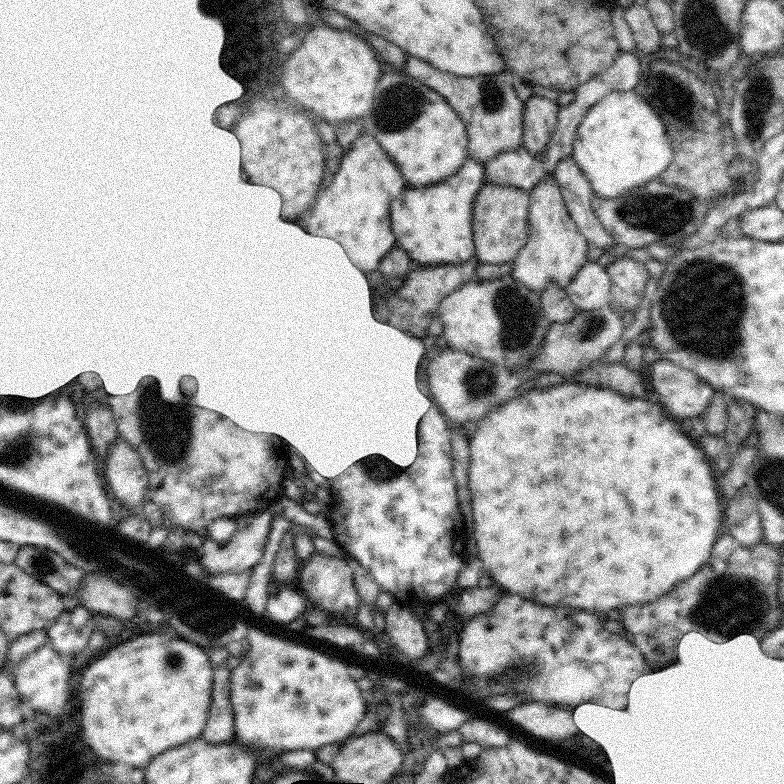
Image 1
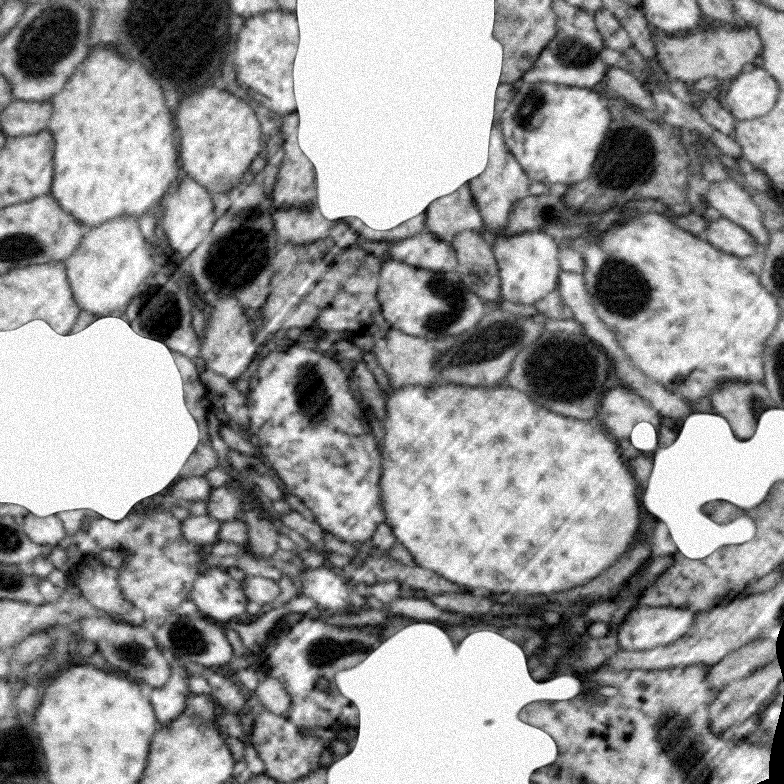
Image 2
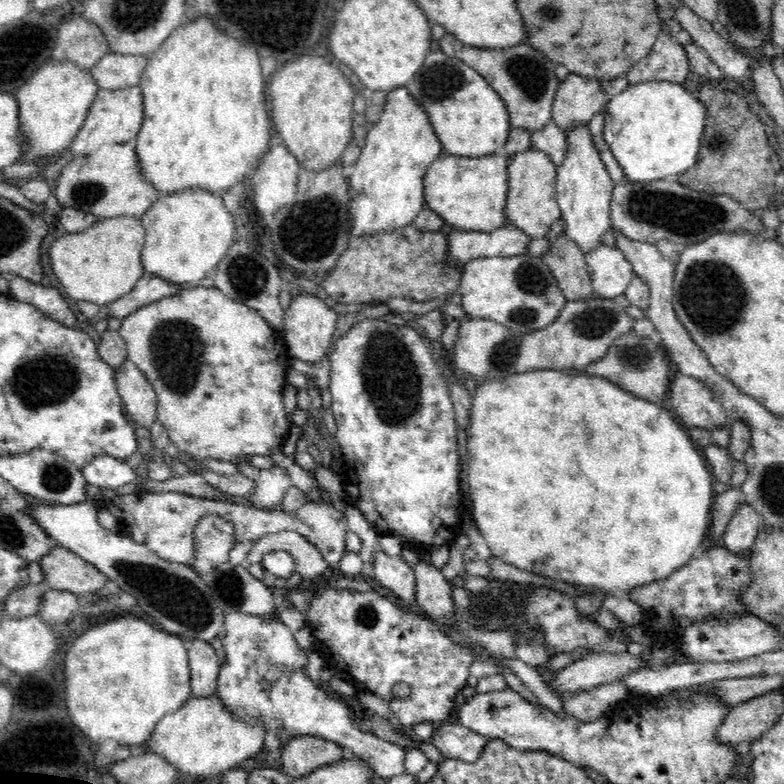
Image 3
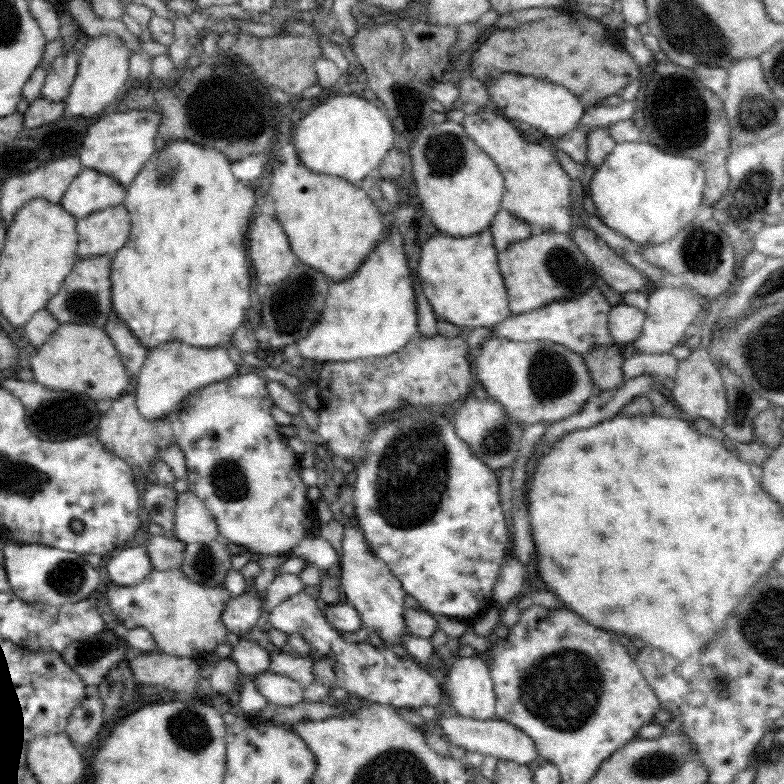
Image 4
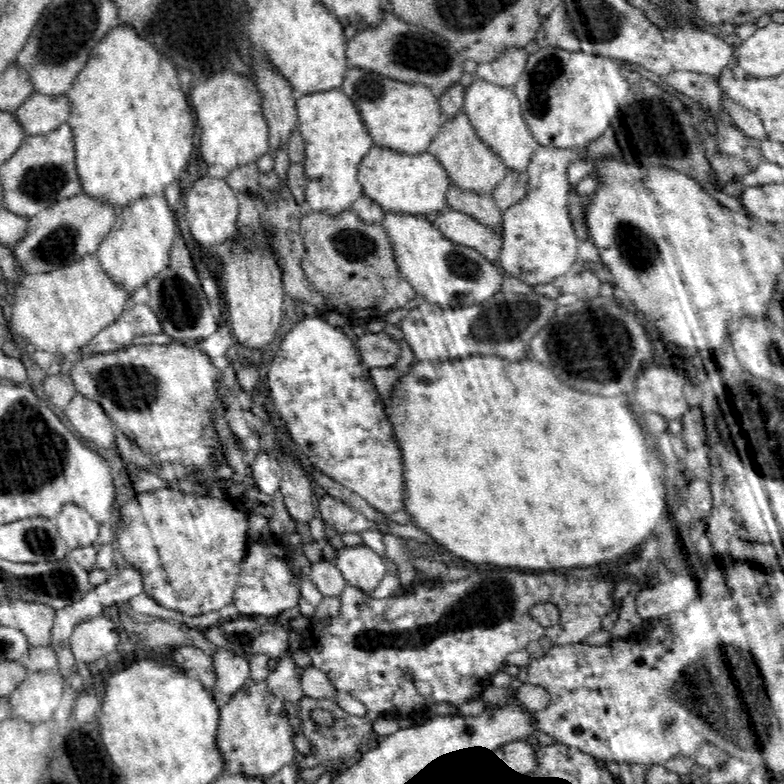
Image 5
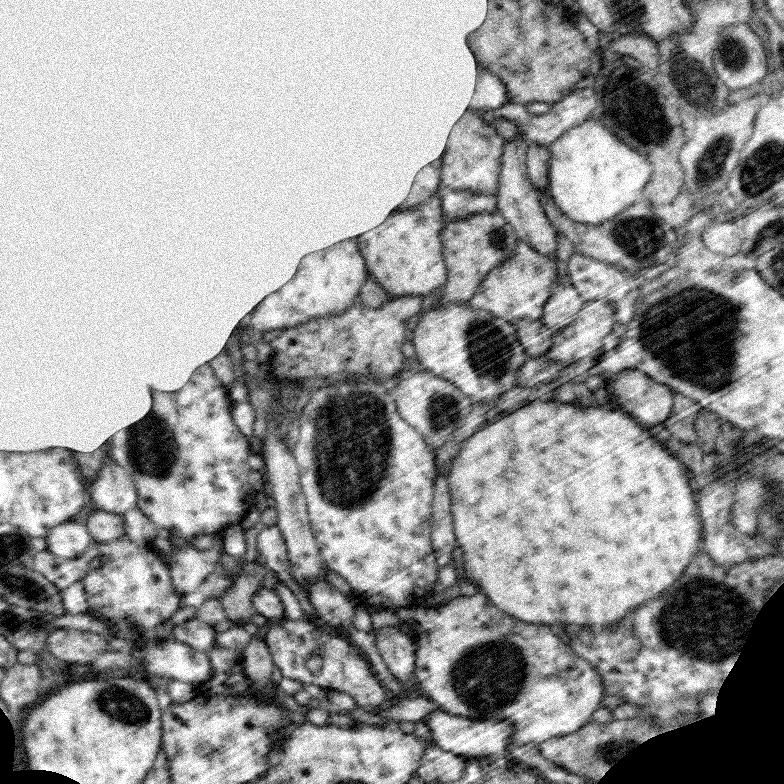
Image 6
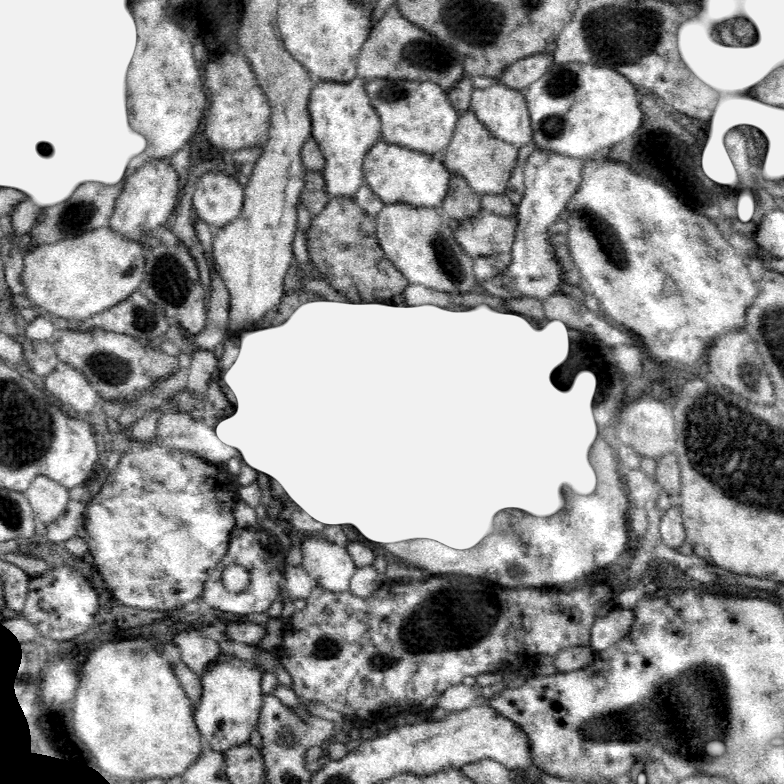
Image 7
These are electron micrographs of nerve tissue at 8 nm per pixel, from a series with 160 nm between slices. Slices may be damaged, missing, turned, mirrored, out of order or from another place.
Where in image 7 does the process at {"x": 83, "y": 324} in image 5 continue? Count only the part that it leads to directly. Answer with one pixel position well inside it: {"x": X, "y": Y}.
{"x": 78, "y": 277}

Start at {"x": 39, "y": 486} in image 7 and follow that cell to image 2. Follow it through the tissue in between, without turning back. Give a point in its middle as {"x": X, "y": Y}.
{"x": 42, "y": 526}

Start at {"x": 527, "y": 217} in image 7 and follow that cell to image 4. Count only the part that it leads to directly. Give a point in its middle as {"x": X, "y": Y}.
{"x": 627, "y": 323}

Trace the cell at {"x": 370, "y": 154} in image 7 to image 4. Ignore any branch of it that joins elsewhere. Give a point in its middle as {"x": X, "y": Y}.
{"x": 460, "y": 276}

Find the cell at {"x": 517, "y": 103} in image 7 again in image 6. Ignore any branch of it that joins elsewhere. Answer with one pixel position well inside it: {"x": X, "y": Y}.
{"x": 517, "y": 291}

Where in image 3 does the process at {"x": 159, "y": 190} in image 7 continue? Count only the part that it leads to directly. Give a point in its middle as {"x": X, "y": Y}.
{"x": 187, "y": 234}

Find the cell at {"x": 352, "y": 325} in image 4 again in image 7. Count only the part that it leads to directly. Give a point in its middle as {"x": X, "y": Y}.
{"x": 345, "y": 126}

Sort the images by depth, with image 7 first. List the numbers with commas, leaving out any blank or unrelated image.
7, 5, 2, 3, 1, 6, 4

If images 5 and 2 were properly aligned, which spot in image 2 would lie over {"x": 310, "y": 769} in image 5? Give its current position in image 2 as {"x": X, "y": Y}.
{"x": 253, "y": 775}

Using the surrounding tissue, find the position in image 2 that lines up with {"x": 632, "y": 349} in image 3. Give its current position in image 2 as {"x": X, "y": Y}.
{"x": 559, "y": 362}

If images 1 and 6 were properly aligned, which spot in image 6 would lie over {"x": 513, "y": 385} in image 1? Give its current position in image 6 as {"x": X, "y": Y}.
{"x": 483, "y": 395}

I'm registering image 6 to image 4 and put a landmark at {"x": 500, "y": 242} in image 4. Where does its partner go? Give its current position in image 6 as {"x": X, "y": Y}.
{"x": 444, "y": 231}

